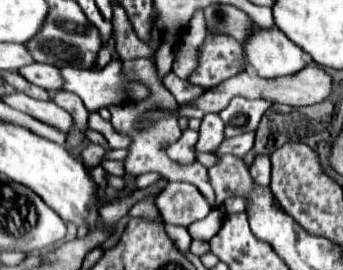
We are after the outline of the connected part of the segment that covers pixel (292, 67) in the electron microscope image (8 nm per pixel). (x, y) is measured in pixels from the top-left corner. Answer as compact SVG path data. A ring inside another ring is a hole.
M254 26L254 36L246 40L246 60L262 78L296 74L308 64L302 48L290 42L278 28Z

